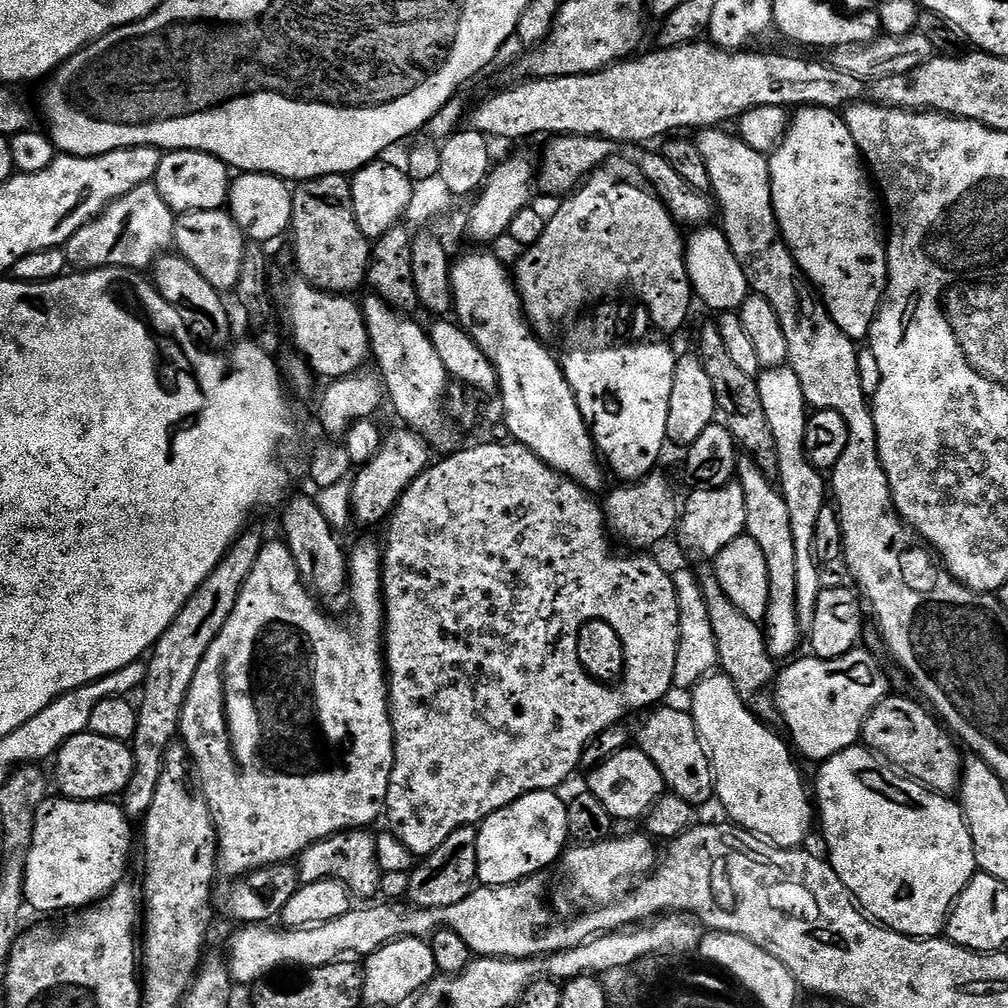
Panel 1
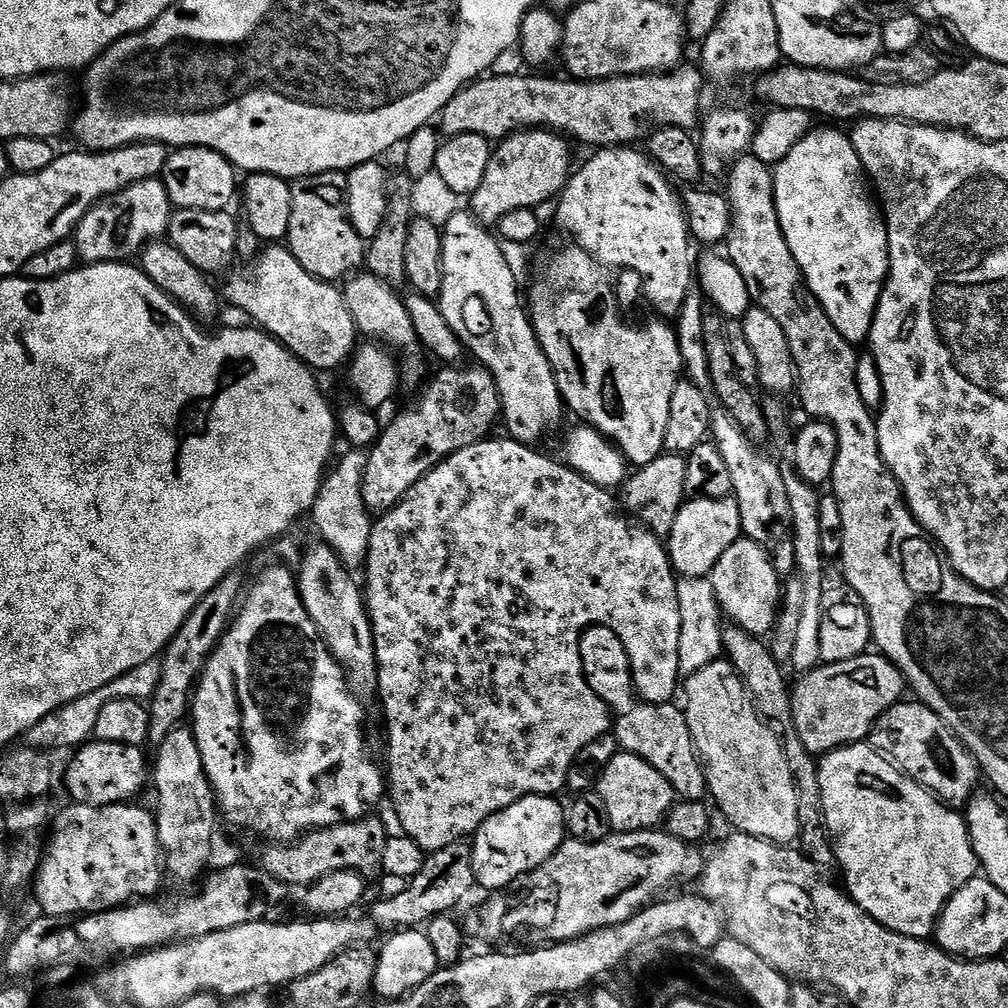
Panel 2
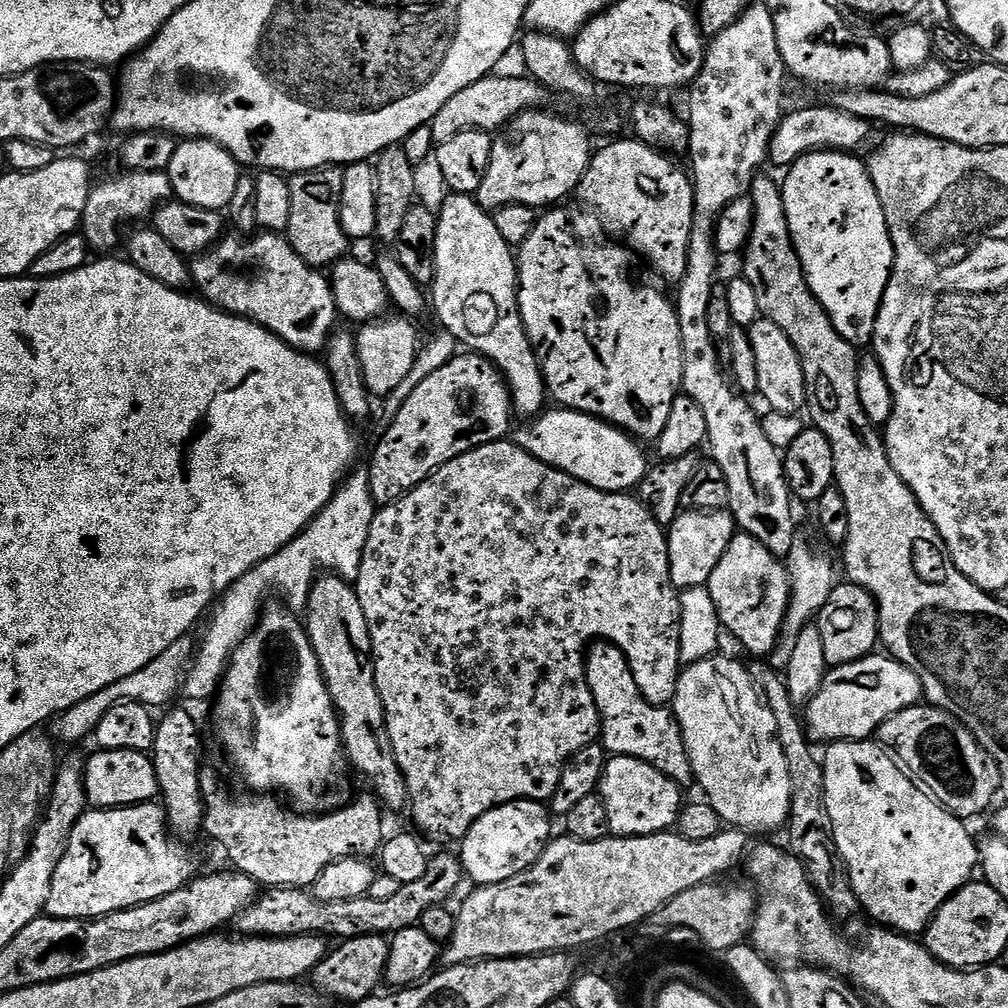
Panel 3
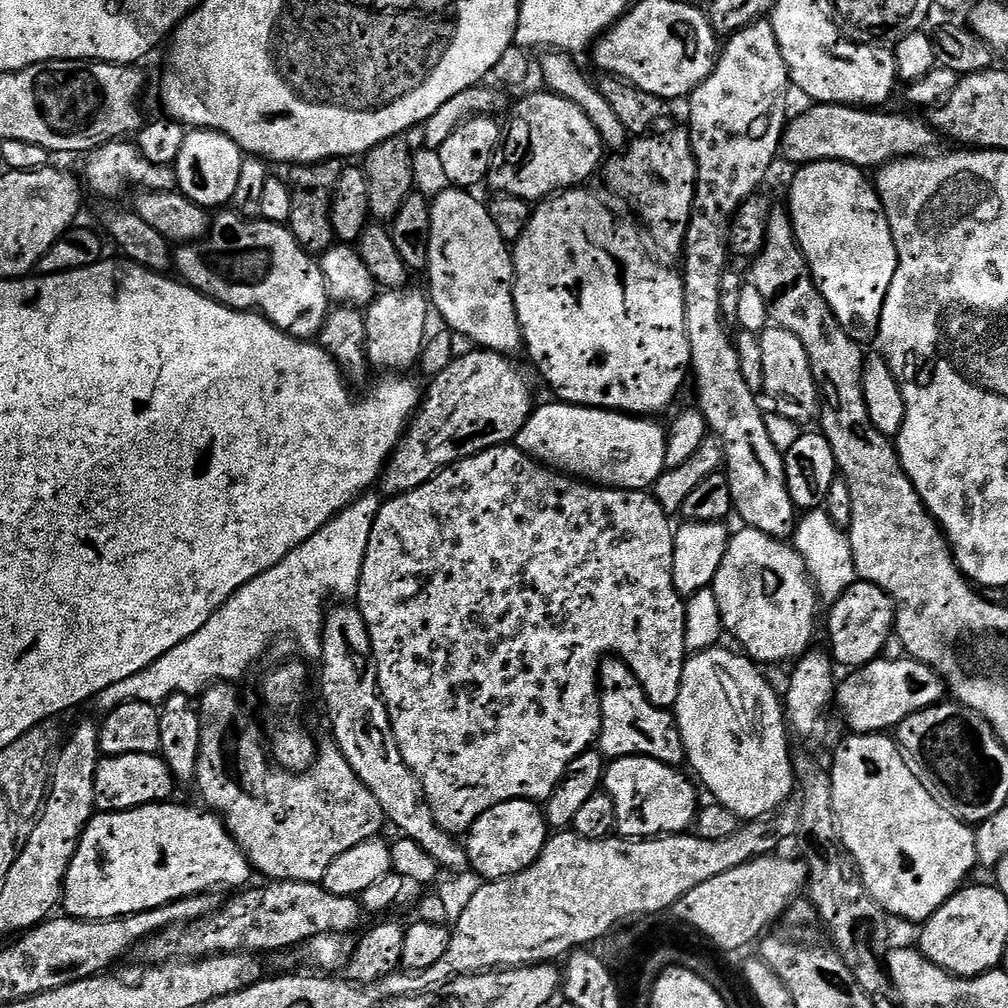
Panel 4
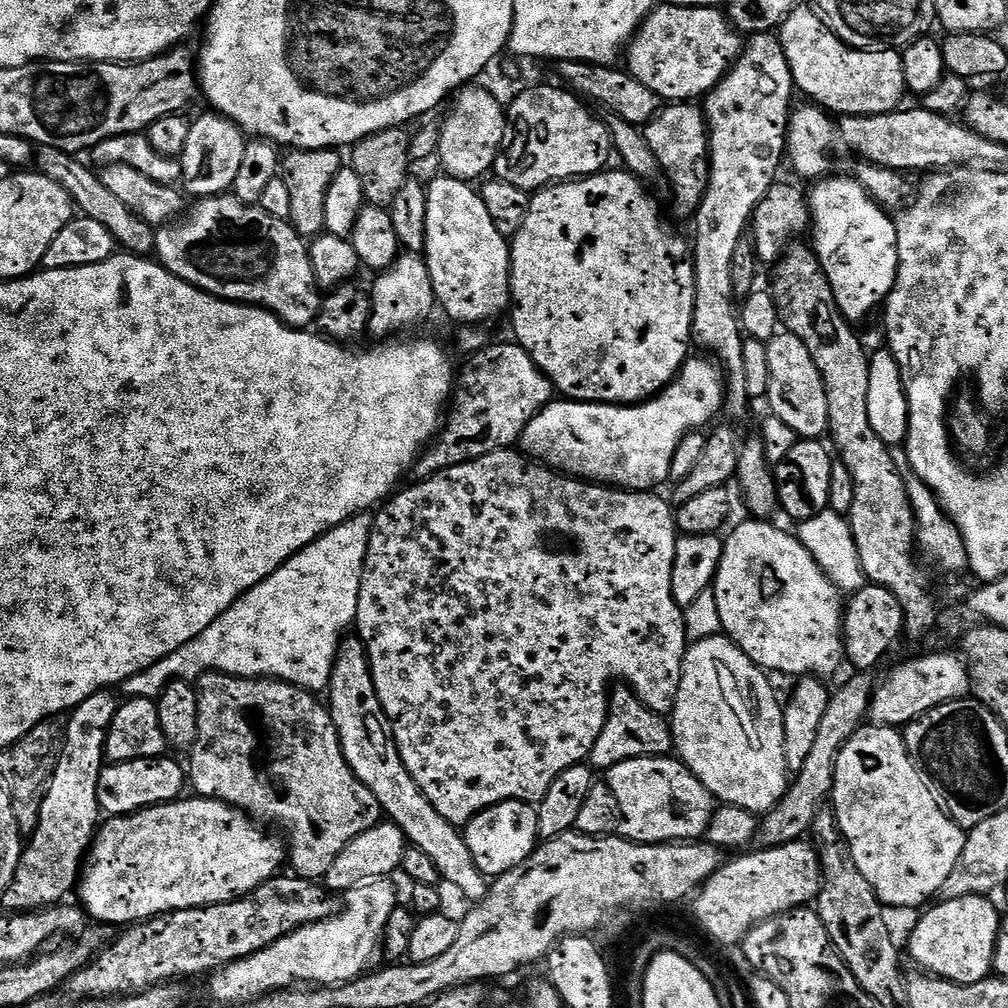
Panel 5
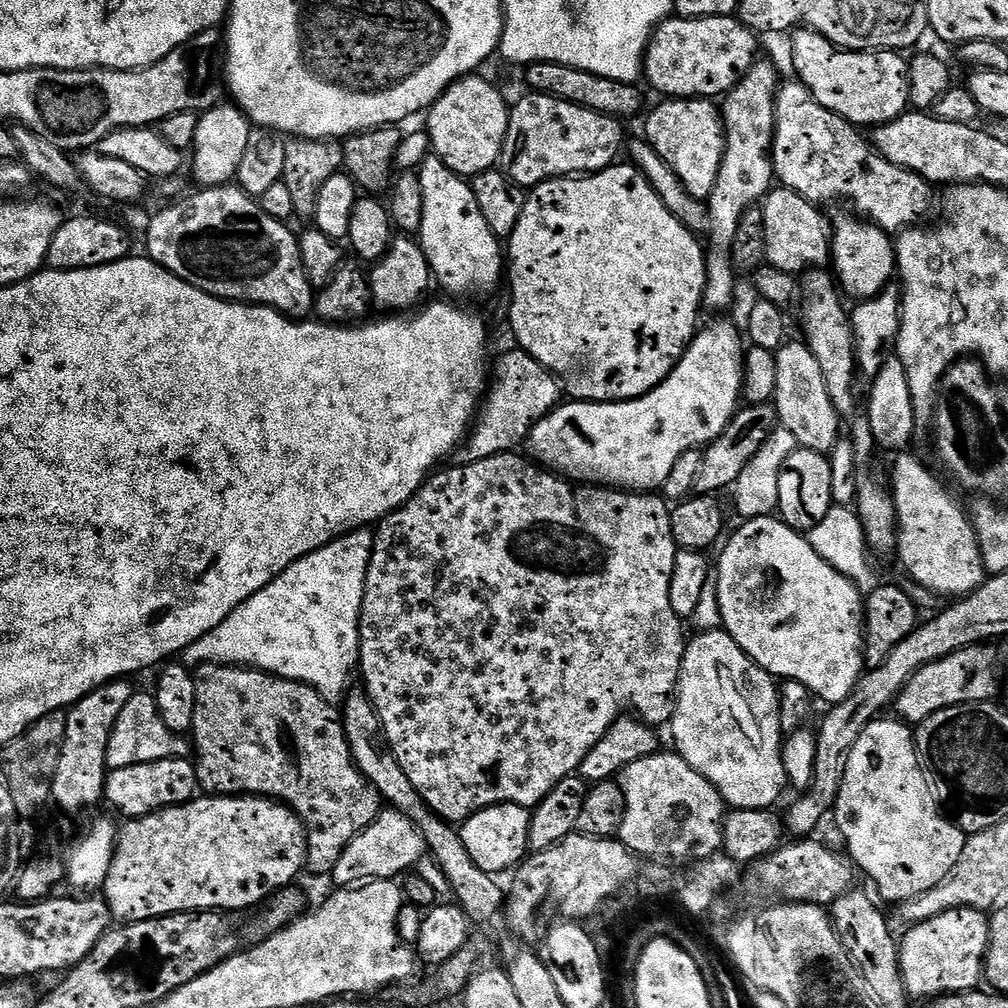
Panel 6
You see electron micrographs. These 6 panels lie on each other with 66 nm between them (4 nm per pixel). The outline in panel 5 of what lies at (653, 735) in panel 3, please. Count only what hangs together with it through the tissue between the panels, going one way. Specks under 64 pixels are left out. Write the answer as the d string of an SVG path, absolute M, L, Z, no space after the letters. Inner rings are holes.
M627 686L611 689L608 717L602 726L602 734L598 734L598 742L594 742L592 747L590 764L593 769L607 770L618 762L626 762L639 756L668 756L673 748L669 721L661 713L647 708L643 700Z

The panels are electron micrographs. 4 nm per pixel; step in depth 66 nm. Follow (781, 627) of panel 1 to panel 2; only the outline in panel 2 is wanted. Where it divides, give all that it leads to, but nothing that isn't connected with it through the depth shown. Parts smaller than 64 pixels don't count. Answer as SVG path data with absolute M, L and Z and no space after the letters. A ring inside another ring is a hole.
M723 410L713 415L710 436L720 452L722 462L726 462L726 470L730 470L732 496L740 511L743 535L764 548L768 557L772 559L776 572L791 573L796 567L796 555L790 531L792 527L790 502L786 494L781 465L778 466L774 461L767 460L760 453L761 449L748 440L746 433L740 429L739 423Z

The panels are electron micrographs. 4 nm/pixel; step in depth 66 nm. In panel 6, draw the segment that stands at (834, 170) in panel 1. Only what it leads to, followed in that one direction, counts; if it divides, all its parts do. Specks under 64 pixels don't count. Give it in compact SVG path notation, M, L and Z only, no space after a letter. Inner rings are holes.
M852 216L835 221L832 230L830 264L838 277L839 287L845 293L848 291L850 295L856 296L855 298L876 296L889 287L888 279L891 276L893 279L897 271L894 240L889 233L882 231L876 224L867 219Z

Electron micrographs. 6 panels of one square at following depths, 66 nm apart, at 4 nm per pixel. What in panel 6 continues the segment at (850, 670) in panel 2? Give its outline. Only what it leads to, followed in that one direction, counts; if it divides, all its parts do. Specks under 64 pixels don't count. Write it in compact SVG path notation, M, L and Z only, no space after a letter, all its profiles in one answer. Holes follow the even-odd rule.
M973 646L963 648L961 652L950 654L941 660L919 668L913 676L908 679L906 686L900 691L899 696L894 701L895 715L909 726L921 724L930 714L938 714L938 710L946 710L950 706L959 704L978 704L988 702L993 699L996 692L996 652L992 646Z

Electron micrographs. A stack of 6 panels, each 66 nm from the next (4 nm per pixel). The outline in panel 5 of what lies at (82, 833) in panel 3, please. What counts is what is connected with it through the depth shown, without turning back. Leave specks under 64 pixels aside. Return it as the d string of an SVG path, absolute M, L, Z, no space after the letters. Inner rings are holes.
M191 799L156 804L130 816L113 816L99 825L78 880L79 903L91 919L131 926L165 912L225 904L250 894L285 867L286 844L279 835L267 836L251 816L221 800Z

